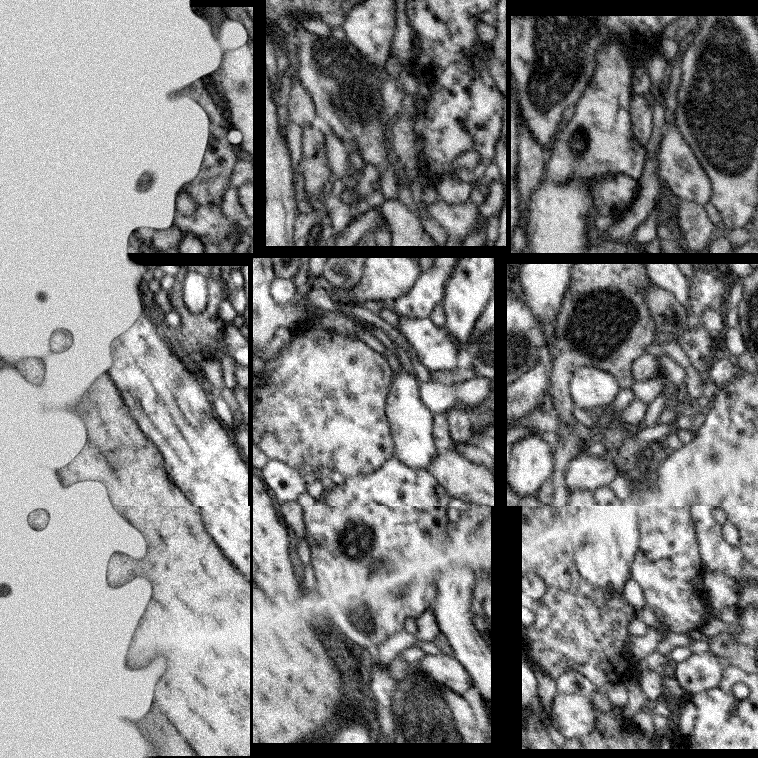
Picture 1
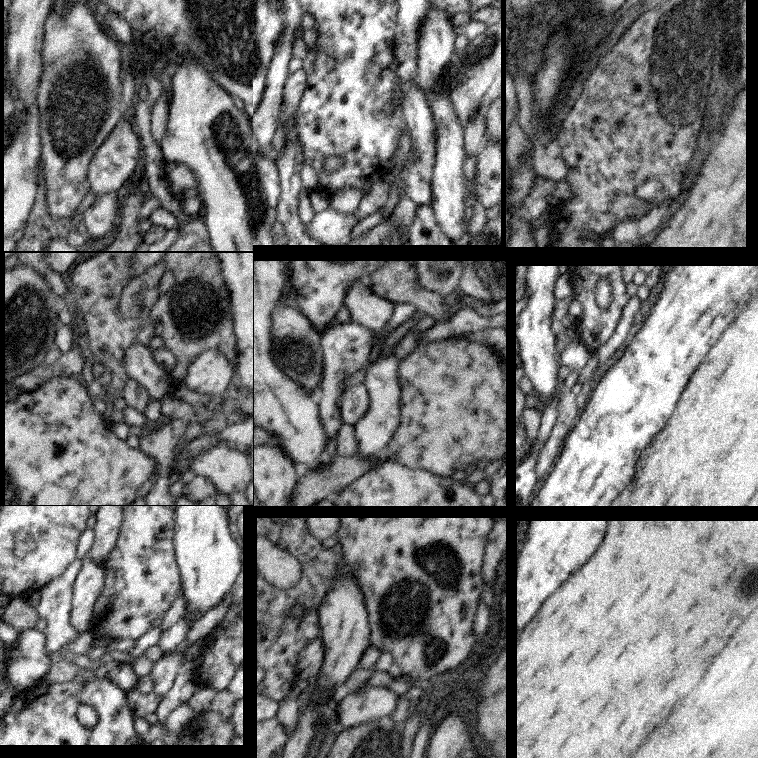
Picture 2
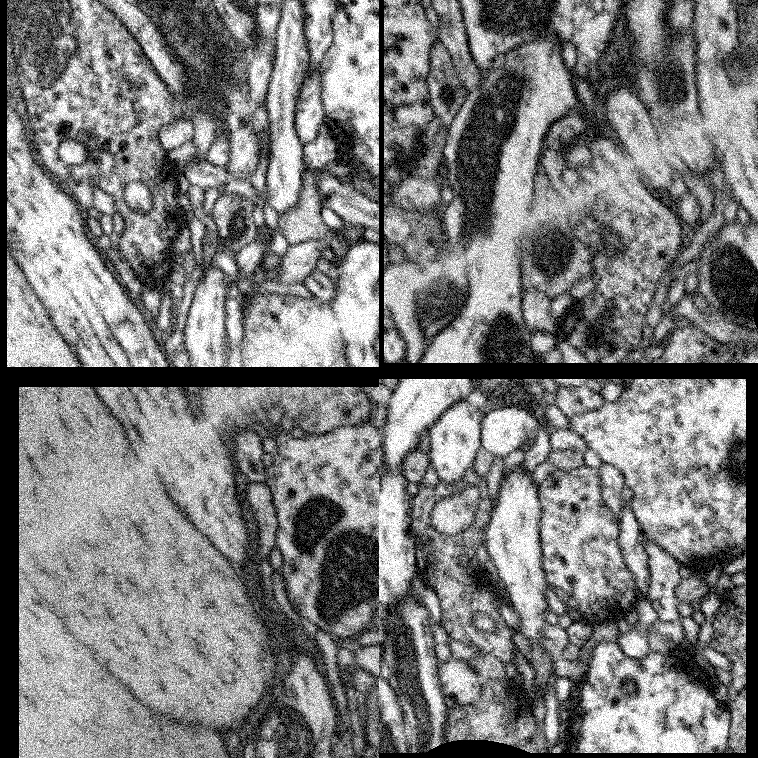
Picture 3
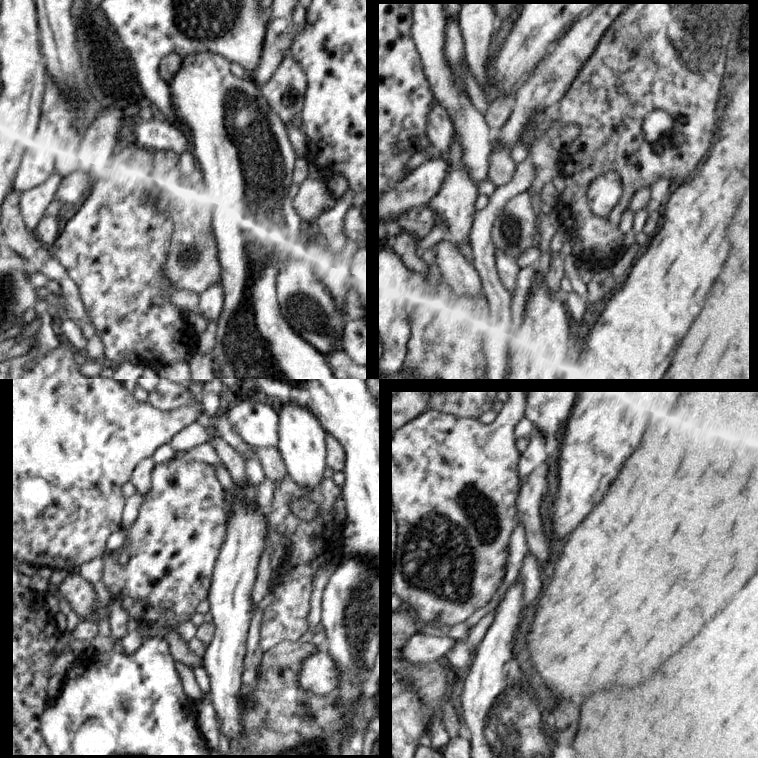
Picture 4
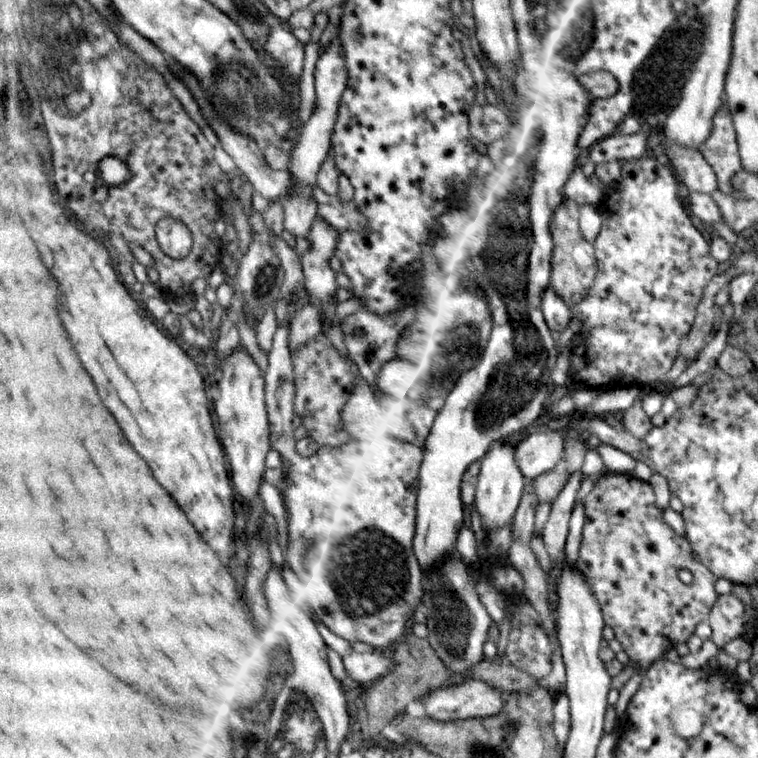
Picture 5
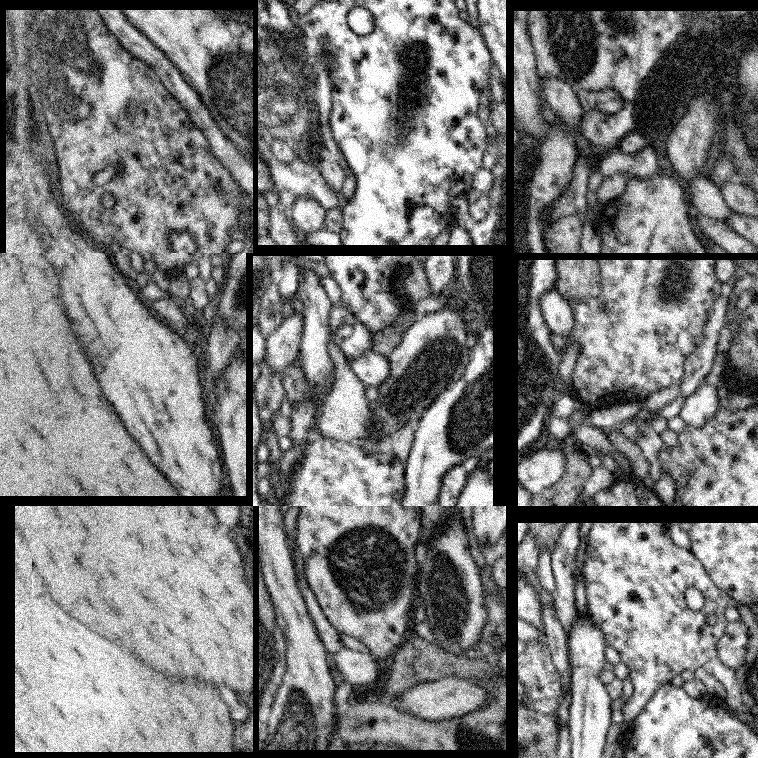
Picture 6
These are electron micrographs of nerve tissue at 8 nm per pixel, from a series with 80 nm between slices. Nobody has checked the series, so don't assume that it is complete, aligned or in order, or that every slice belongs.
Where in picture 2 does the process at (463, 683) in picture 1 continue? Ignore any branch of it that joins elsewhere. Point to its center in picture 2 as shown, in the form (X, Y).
(367, 704)

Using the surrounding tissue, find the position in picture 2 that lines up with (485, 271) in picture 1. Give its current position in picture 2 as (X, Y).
(296, 276)

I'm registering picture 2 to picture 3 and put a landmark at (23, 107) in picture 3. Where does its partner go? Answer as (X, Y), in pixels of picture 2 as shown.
(704, 146)

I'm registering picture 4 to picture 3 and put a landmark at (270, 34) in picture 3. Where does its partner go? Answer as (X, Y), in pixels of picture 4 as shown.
(467, 31)

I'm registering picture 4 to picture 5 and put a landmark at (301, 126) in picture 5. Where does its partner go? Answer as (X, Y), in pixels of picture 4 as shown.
(472, 90)

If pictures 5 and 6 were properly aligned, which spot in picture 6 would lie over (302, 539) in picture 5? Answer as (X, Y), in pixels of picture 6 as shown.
(310, 524)

